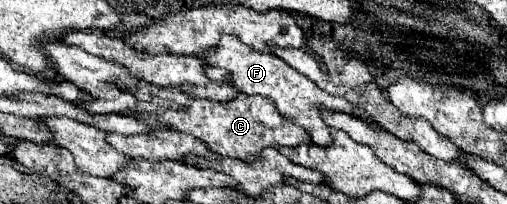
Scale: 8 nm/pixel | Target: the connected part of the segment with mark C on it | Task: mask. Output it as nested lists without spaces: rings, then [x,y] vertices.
[[[139,84],[139,86],[131,88],[129,92],[135,94],[139,100],[149,100],[149,96],[163,96],[181,106],[187,106],[189,108],[187,112],[159,110],[157,116],[175,130],[181,130],[191,136],[199,136],[199,140],[203,140],[213,152],[217,152],[221,156],[255,162],[255,160],[259,160],[261,152],[269,146],[297,148],[301,144],[311,142],[311,136],[305,132],[303,126],[295,124],[287,116],[279,116],[279,112],[275,112],[275,106],[263,96],[239,94],[235,100],[221,104],[221,102],[213,102],[213,100],[201,100],[201,98],[187,96],[179,88],[163,88],[163,86],[151,86],[151,84]]]

